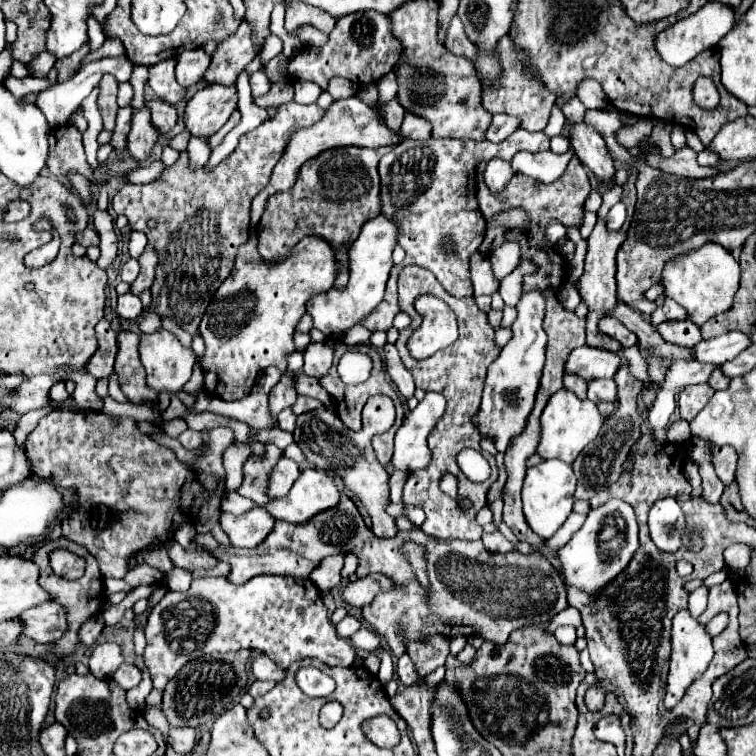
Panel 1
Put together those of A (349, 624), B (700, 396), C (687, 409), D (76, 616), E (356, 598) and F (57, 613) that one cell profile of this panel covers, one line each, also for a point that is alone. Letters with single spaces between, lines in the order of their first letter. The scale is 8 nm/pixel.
A
B C
D
E
F

